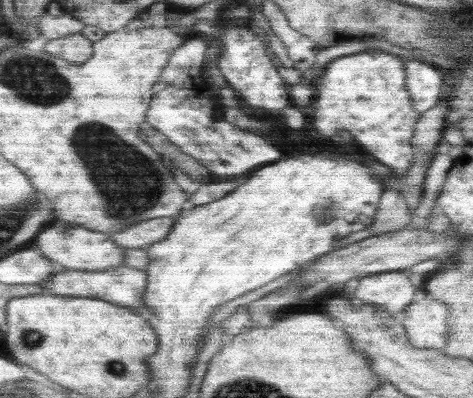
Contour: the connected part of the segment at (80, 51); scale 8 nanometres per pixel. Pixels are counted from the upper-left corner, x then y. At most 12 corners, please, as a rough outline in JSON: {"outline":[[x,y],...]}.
{"outline":[[80,32],[43,41],[43,52],[71,64],[93,54],[92,42]]}

